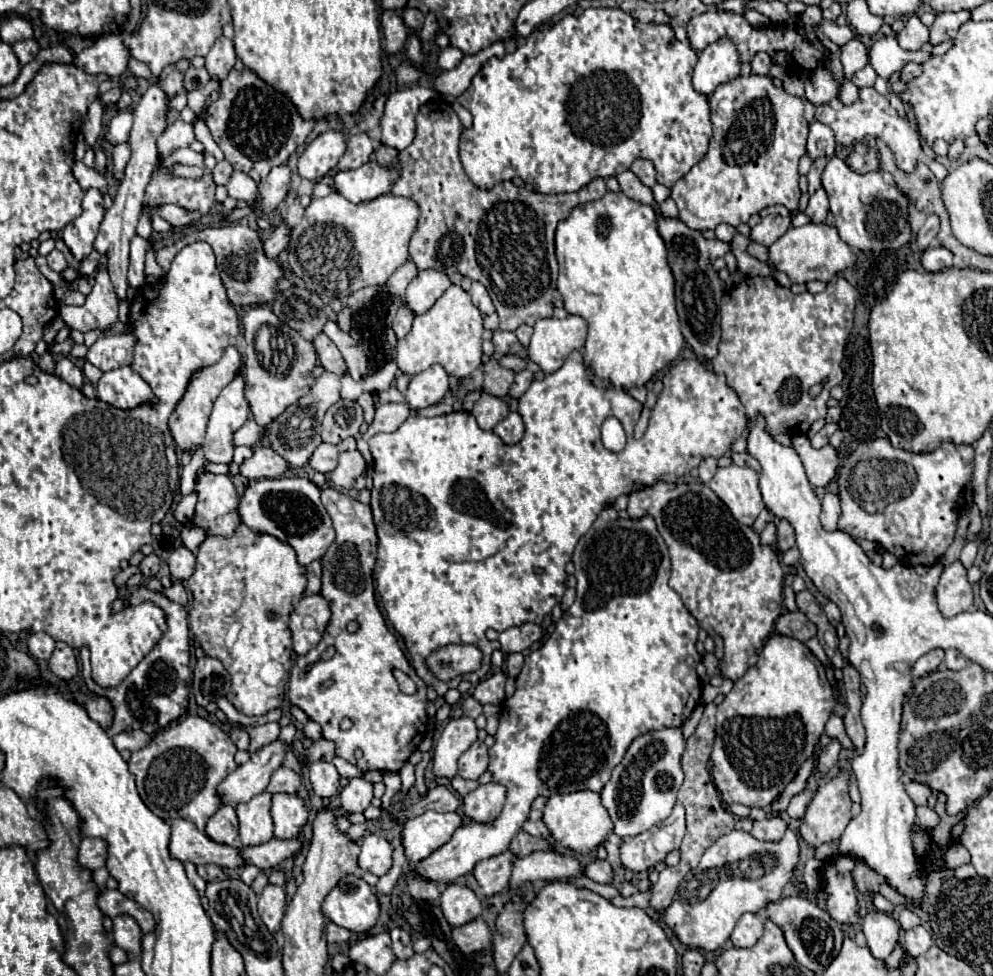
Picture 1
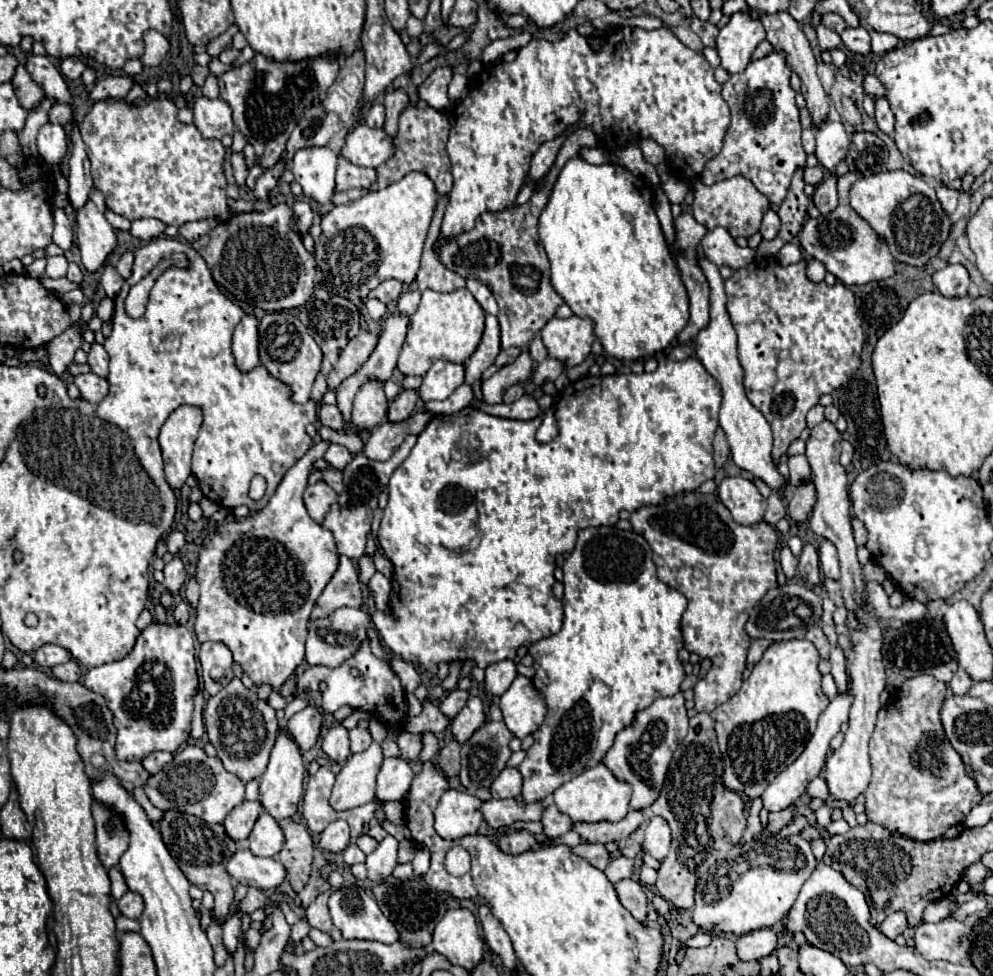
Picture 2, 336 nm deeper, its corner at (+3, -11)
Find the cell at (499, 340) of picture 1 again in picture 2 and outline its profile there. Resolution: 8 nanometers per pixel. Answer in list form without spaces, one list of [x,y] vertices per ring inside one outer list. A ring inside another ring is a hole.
[[[510,347],[510,349],[504,349],[504,351],[500,351],[500,355],[496,357],[496,367],[504,367],[504,365],[508,365],[508,363],[512,363],[516,357],[520,355],[520,349],[518,347]]]

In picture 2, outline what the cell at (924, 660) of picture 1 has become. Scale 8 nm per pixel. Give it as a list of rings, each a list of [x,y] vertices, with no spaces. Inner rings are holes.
[[[924,617],[920,621],[908,623],[900,629],[888,629],[884,633],[884,643],[882,643],[882,657],[884,657],[884,665],[886,671],[892,671],[892,665],[898,667],[898,673],[902,677],[914,677],[914,675],[934,675],[938,681],[948,683],[956,669],[956,655],[952,649],[952,641],[946,633],[944,621],[940,619],[932,619],[932,617]]]

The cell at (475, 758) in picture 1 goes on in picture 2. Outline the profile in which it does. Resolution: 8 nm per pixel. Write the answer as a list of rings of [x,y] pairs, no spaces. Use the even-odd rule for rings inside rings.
[[[486,721],[480,725],[478,731],[468,739],[470,747],[462,747],[462,769],[460,781],[466,789],[486,789],[492,781],[506,769],[506,761],[510,759],[512,751],[508,753],[510,739],[514,735],[506,729],[504,721]]]

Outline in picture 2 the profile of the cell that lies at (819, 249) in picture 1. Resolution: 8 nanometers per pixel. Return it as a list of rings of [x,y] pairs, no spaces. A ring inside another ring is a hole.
[[[846,173],[838,179],[838,207],[828,215],[820,215],[816,219],[808,219],[798,235],[798,241],[804,249],[804,255],[810,259],[818,259],[826,265],[830,273],[836,275],[844,285],[866,285],[870,281],[888,279],[894,275],[894,257],[886,245],[886,241],[870,229],[870,225],[850,209],[850,185],[858,179],[858,173]]]

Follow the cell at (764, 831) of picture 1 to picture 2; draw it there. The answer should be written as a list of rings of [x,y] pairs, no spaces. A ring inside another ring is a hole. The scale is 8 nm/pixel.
[[[698,713],[690,719],[690,731],[674,751],[666,781],[658,799],[650,805],[654,815],[668,821],[672,829],[672,847],[658,869],[658,893],[676,907],[694,907],[696,881],[716,861],[740,841],[746,829],[744,801],[738,793],[724,787],[722,759],[716,743],[714,721],[708,713]]]

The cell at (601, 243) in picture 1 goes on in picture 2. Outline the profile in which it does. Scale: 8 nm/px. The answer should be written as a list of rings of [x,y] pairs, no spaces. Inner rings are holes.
[[[572,157],[566,161],[566,165],[562,167],[554,187],[552,187],[552,193],[548,197],[548,203],[540,215],[540,221],[538,221],[538,231],[540,231],[540,241],[548,253],[548,261],[550,261],[550,279],[552,279],[552,286],[560,295],[562,299],[570,305],[570,309],[574,311],[574,315],[578,317],[590,317],[594,323],[596,323],[596,337],[600,339],[604,351],[610,355],[610,357],[616,357],[616,359],[624,359],[624,361],[636,361],[636,359],[646,359],[646,357],[654,357],[658,351],[664,351],[672,339],[684,329],[686,321],[688,321],[688,293],[686,293],[686,287],[680,279],[680,271],[670,255],[670,249],[666,245],[666,239],[664,239],[664,233],[660,229],[660,221],[656,217],[656,211],[654,211],[654,205],[652,205],[652,187],[632,175],[626,167],[622,165],[614,165],[614,163],[602,163],[602,165],[592,165],[588,163],[586,159],[582,157]]]

